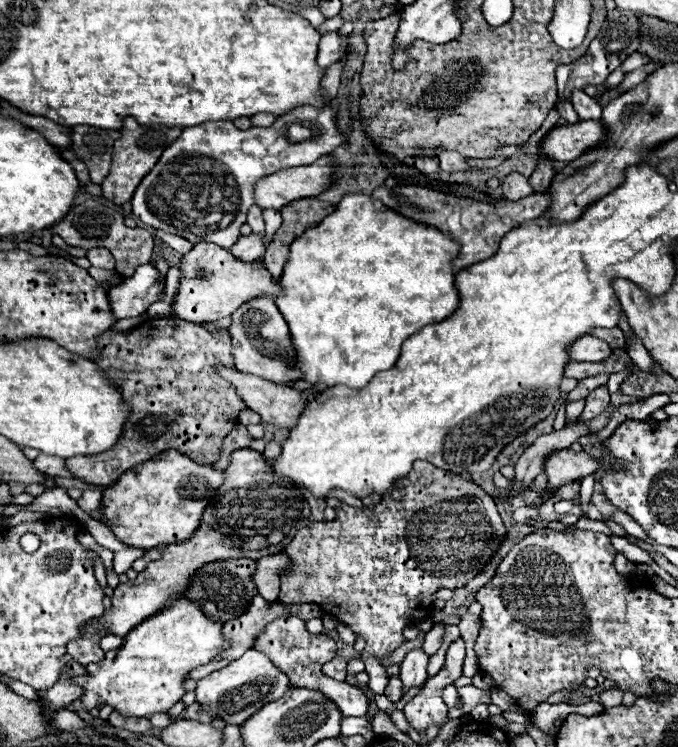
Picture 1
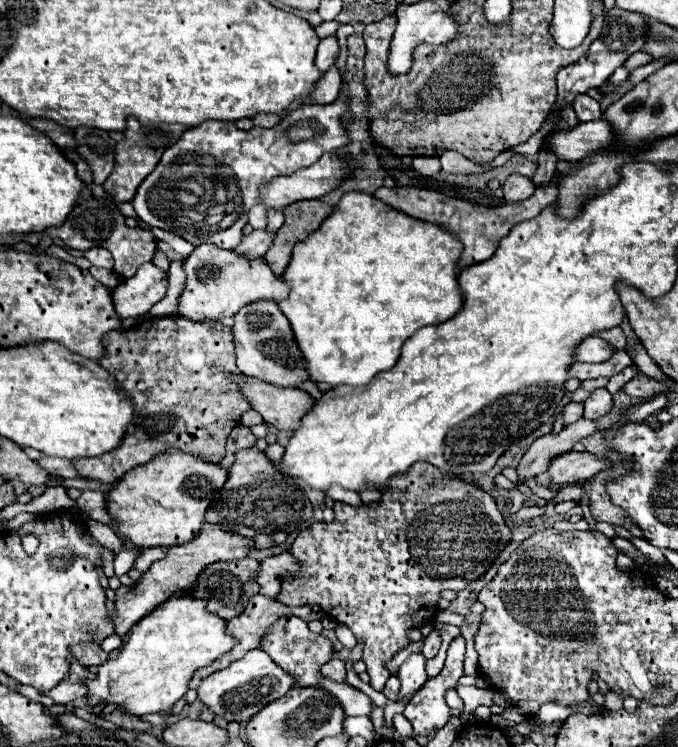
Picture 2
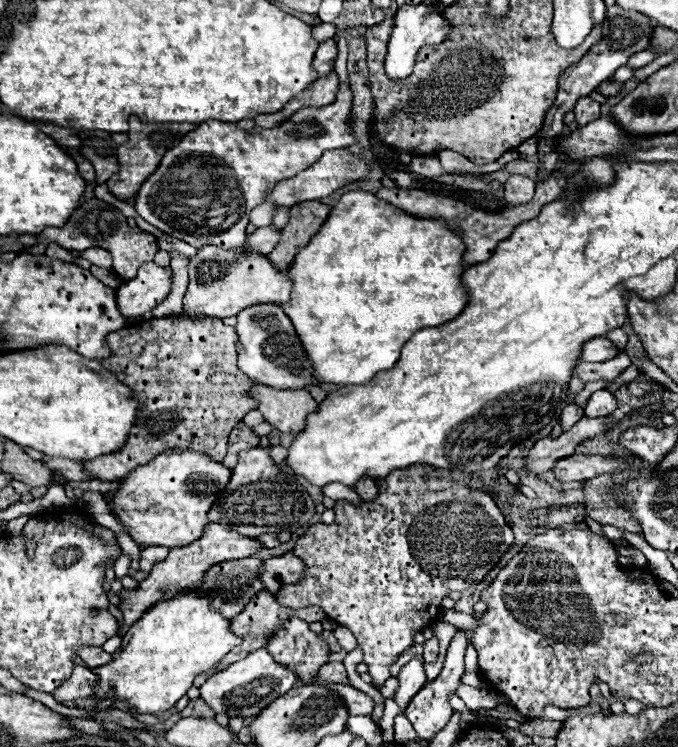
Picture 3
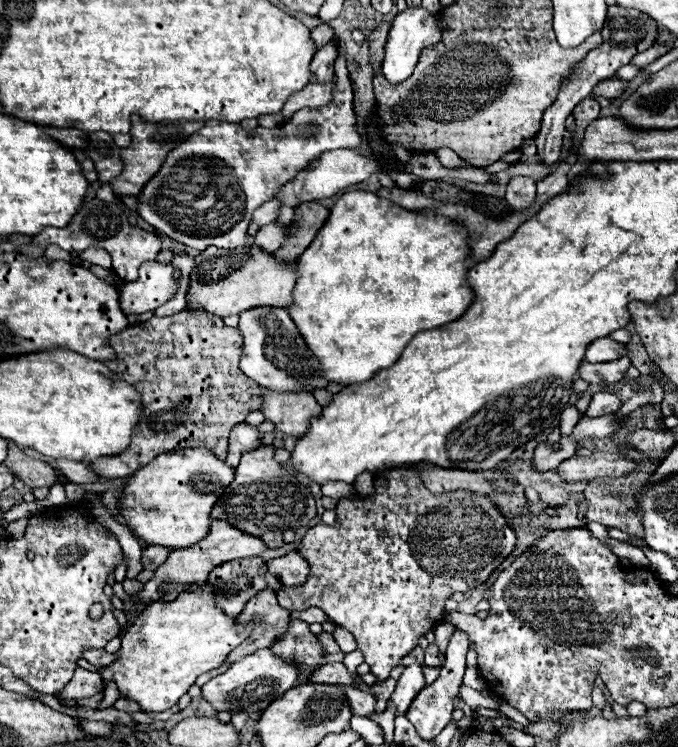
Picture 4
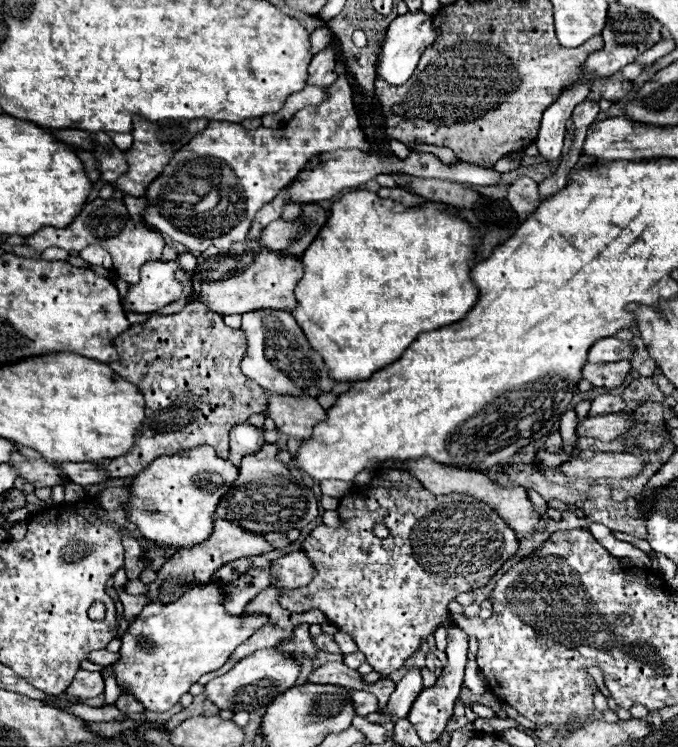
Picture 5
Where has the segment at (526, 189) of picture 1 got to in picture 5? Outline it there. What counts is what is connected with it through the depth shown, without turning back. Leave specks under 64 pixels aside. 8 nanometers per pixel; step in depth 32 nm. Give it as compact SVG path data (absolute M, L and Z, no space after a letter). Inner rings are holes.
M518 178L508 190L508 202L520 218L528 218L540 204L538 184L532 178Z

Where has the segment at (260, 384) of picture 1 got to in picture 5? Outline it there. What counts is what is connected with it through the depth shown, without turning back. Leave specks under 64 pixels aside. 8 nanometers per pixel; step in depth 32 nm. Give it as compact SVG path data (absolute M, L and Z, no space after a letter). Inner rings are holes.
M270 396L266 414L276 422L280 432L296 440L312 438L314 424L326 420L326 410L316 400L296 400L294 396Z

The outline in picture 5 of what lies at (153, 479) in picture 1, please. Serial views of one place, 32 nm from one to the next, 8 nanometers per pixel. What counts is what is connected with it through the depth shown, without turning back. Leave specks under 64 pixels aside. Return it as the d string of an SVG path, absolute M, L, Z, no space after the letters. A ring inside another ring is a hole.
M212 446L180 452L178 456L160 456L134 478L128 518L140 528L146 540L186 548L196 546L210 538L216 506L236 478L238 466L220 458Z

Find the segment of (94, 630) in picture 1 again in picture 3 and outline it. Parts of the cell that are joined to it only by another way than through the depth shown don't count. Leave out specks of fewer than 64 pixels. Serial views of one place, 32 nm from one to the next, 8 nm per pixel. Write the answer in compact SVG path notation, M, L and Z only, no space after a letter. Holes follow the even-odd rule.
M82 646L78 650L78 656L88 664L90 668L102 666L111 661L112 656L103 651L100 647Z

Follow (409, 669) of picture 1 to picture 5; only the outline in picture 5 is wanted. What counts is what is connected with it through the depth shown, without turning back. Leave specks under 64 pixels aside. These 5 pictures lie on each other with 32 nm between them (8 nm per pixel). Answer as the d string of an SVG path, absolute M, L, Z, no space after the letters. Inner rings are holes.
M420 670L406 672L406 676L396 684L396 690L392 692L386 708L380 710L380 714L390 716L390 722L396 724L396 720L408 716L412 704L416 702L416 698L420 696L422 690L424 690L424 686L422 686Z

